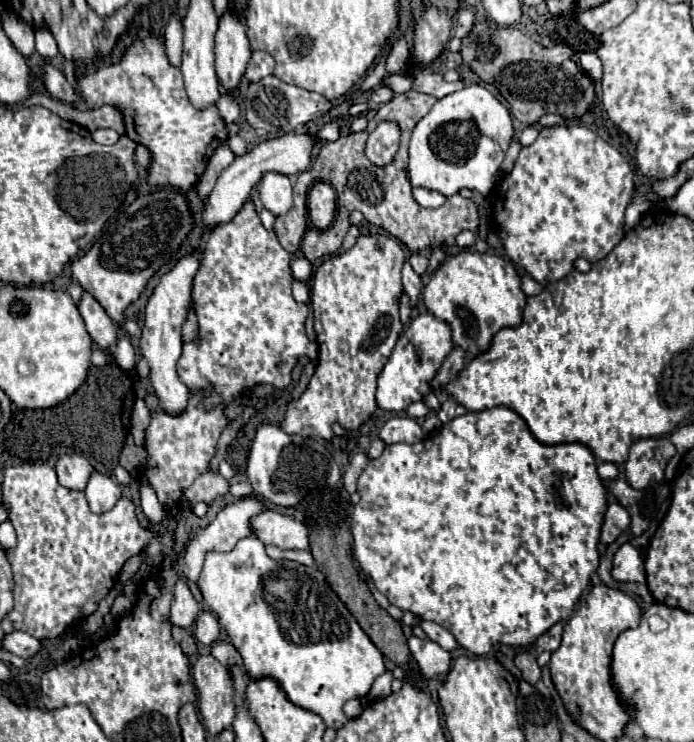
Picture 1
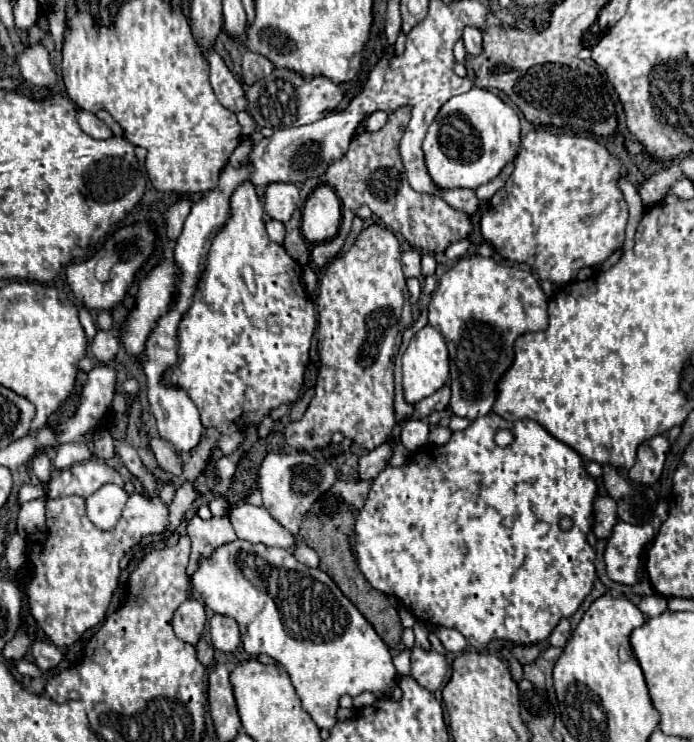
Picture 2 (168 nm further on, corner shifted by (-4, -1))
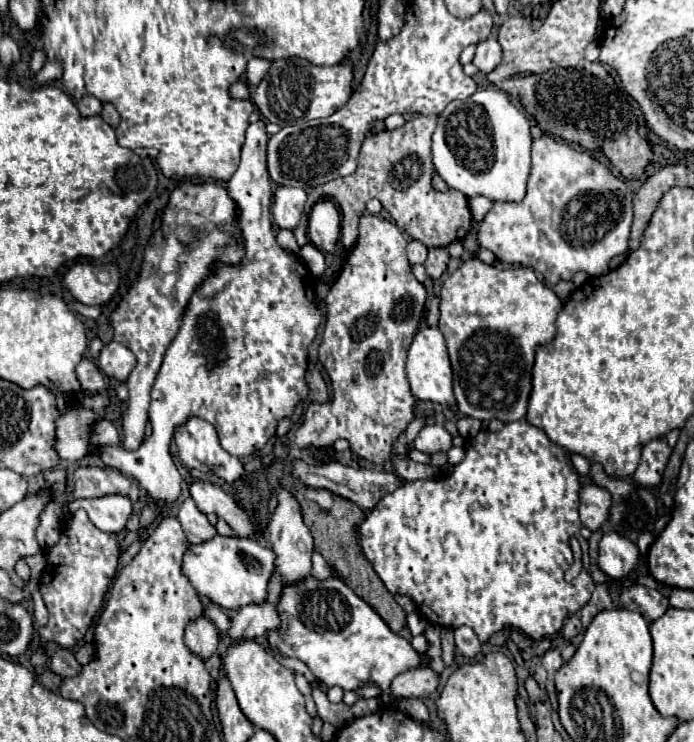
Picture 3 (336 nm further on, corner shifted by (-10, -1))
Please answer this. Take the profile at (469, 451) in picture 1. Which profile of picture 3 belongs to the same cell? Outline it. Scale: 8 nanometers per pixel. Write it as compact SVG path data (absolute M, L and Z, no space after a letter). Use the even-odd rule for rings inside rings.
M512 421L506 423L498 433L492 431L480 431L476 437L472 437L466 445L466 455L464 459L452 467L452 473L438 477L438 479L418 479L418 481L406 481L404 485L400 485L396 491L384 495L378 505L368 513L366 521L360 525L360 545L362 551L366 555L366 559L370 561L370 565L374 567L374 571L378 573L378 577L382 579L382 583L386 585L386 589L392 595L408 595L420 615L438 627L452 627L458 629L462 625L474 629L474 633L478 635L478 639L482 643L486 643L492 633L502 631L502 627L514 627L520 629L524 635L528 635L530 639L544 639L550 637L554 633L558 633L564 625L564 619L570 613L576 613L580 607L584 607L590 601L590 593L594 591L596 583L590 577L590 557L588 557L588 541L580 535L580 517L578 517L578 507L580 507L580 499L578 493L582 489L582 481L578 477L578 473L574 473L572 463L568 459L568 453L558 447L556 443L552 443L542 429L536 429L532 425L528 425L526 421ZM570 537L576 537L580 541L582 547L582 571L576 579L566 581L564 573L572 567L574 563L574 555L570 549Z

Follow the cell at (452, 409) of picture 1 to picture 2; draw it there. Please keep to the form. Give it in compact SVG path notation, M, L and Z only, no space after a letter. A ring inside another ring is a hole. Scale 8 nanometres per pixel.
M472 255L462 257L450 271L442 275L438 281L436 291L432 293L432 301L428 305L428 325L438 329L446 343L450 353L450 409L458 417L484 417L492 411L492 405L498 397L498 383L502 375L512 367L514 363L514 343L520 335L532 333L532 331L544 331L548 327L548 297L540 289L538 279L520 267L506 267L498 265L496 261Z

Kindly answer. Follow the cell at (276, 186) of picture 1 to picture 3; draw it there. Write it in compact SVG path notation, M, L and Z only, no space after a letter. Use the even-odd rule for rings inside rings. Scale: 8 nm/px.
M276 187L272 217L280 229L294 229L302 217L306 191L298 187Z

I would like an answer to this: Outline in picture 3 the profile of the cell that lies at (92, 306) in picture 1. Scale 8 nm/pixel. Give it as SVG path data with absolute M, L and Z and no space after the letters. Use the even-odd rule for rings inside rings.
M110 341L108 345L104 345L98 357L98 367L106 375L116 377L118 381L126 381L134 365L136 365L136 357L130 353L130 349L116 341Z

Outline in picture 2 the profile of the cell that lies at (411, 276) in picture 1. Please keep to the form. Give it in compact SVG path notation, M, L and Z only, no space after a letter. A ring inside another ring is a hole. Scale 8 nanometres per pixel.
M416 249L402 253L402 265L406 277L420 277L420 253Z

